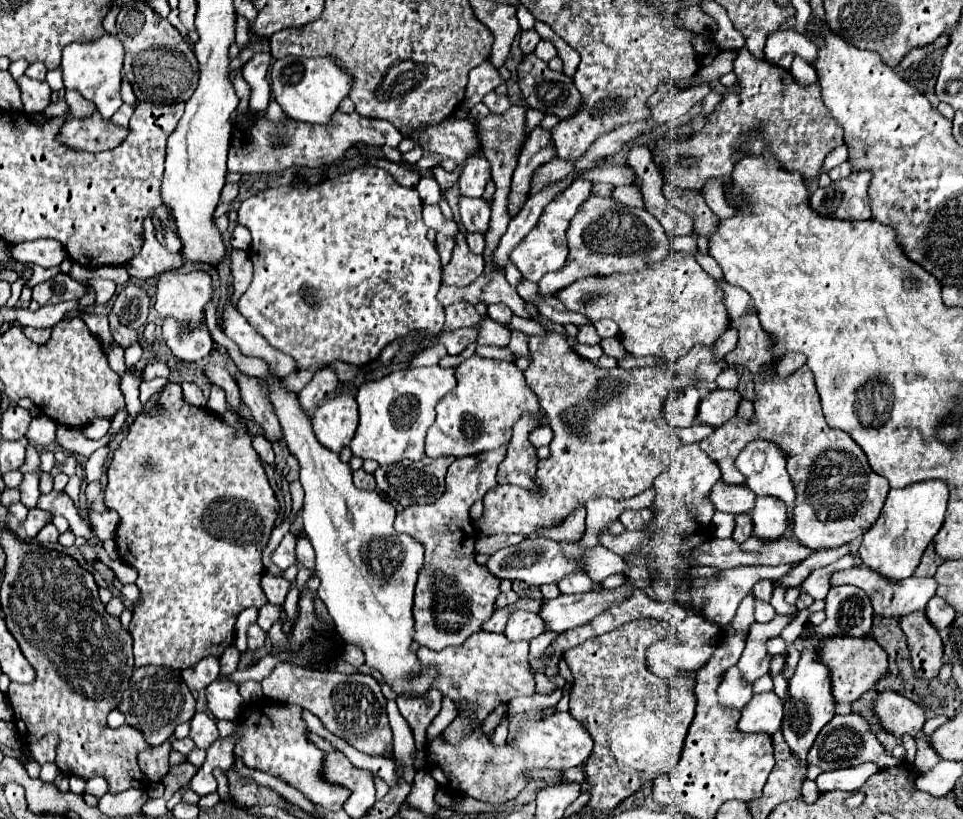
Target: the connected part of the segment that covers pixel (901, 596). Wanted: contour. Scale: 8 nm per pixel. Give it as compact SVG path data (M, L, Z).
M853 567L853 569L845 569L845 571L837 571L831 575L831 585L855 585L861 587L863 591L873 591L871 595L871 605L875 609L877 615L881 617L903 617L907 613L925 609L925 605L929 603L929 599L935 595L937 591L937 581L935 577L907 577L905 581L889 581L887 577L881 577L879 573L875 573L873 569L867 567Z

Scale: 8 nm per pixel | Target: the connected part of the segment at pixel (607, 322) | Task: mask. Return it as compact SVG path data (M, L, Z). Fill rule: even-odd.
M599 319L595 323L595 329L597 329L599 337L615 337L617 335L617 325L613 325L611 319Z

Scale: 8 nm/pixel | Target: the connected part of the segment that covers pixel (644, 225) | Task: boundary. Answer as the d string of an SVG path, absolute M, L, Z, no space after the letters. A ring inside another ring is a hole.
M599 195L587 197L585 205L581 205L577 215L569 223L567 241L569 241L569 261L565 263L565 269L545 273L545 277L541 277L539 291L543 295L557 293L559 289L571 285L581 277L639 271L655 261L665 259L671 253L667 231L649 211L633 209L621 205L619 201L615 201L613 211L613 199Z

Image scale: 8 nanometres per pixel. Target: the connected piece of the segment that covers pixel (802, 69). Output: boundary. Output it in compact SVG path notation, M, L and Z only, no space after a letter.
M795 57L793 65L791 65L791 73L793 73L793 79L795 79L799 85L813 85L818 78L812 64L807 63L807 61L801 59L801 57Z

